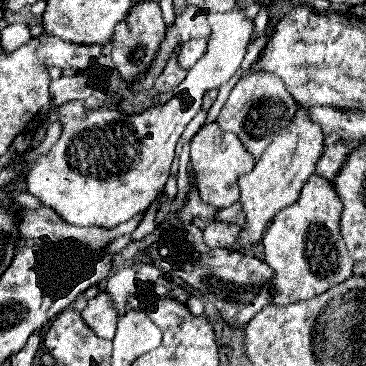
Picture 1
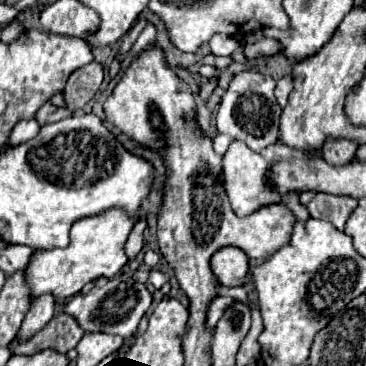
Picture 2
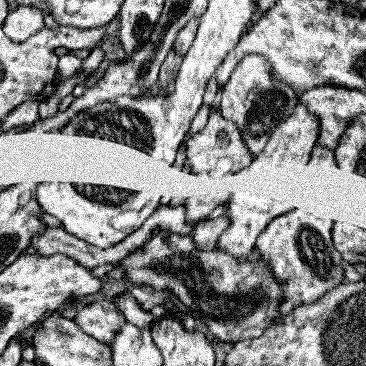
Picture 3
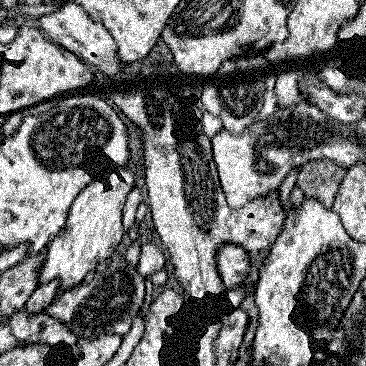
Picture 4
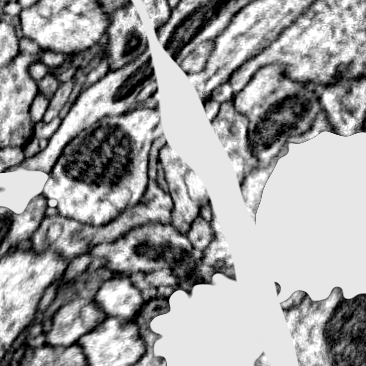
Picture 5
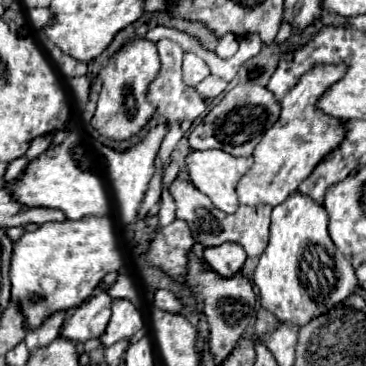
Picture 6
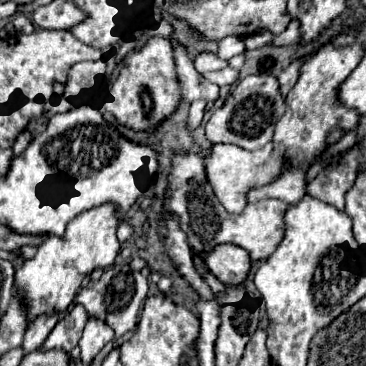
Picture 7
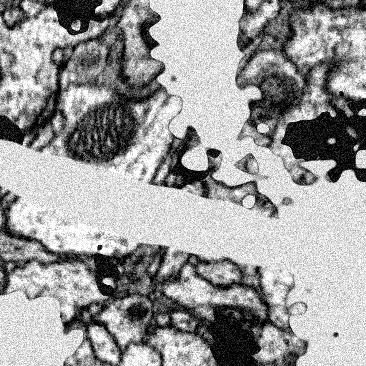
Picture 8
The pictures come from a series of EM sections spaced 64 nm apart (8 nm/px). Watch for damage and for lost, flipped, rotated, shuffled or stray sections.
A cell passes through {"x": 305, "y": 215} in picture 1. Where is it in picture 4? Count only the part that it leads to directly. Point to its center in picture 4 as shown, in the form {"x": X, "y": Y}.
{"x": 314, "y": 269}

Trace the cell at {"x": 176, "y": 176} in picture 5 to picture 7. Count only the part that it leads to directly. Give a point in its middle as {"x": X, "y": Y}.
{"x": 233, "y": 172}

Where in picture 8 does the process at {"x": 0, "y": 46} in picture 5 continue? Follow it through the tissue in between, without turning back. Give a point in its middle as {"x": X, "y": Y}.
{"x": 13, "y": 16}

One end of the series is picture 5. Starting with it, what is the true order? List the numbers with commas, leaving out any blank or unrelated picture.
5, 3, 1, 8, 6, 7, 2, 4

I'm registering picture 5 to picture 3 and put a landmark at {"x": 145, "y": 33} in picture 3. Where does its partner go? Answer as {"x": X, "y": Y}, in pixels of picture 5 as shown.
{"x": 134, "y": 60}

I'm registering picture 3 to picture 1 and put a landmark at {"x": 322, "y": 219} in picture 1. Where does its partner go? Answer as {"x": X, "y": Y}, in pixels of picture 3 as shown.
{"x": 315, "y": 232}

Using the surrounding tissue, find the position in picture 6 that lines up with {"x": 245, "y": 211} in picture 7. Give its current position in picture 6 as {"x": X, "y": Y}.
{"x": 243, "y": 212}

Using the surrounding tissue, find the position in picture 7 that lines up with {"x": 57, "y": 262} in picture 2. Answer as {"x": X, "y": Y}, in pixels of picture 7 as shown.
{"x": 60, "y": 258}

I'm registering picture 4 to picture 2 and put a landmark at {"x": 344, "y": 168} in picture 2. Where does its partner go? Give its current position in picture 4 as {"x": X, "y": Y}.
{"x": 340, "y": 128}

